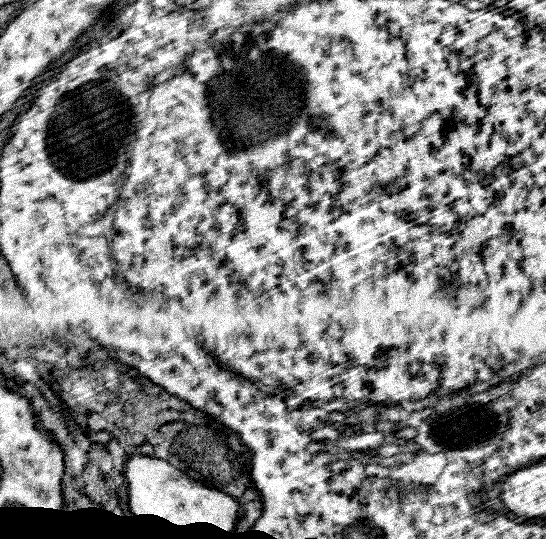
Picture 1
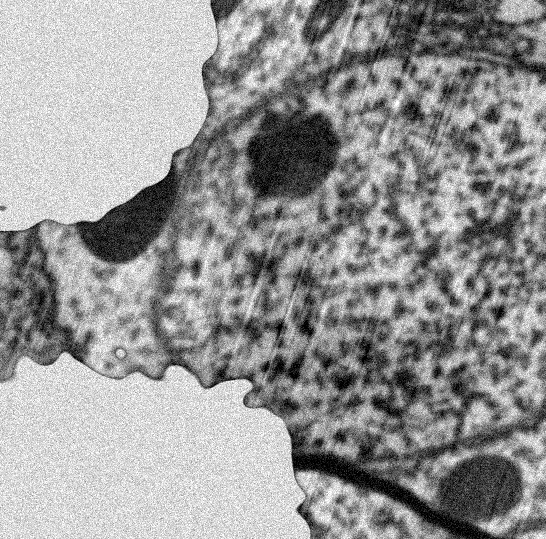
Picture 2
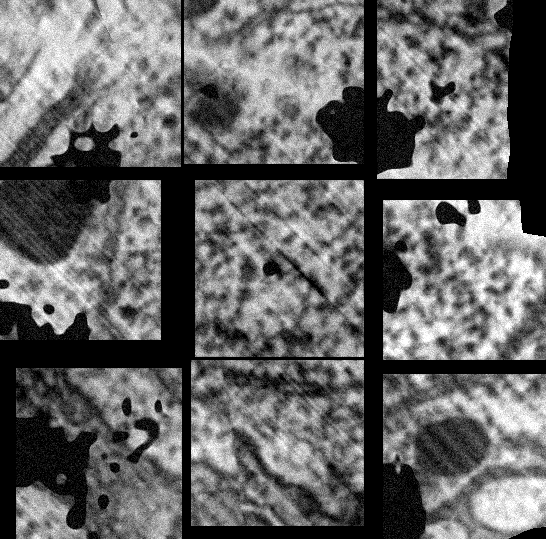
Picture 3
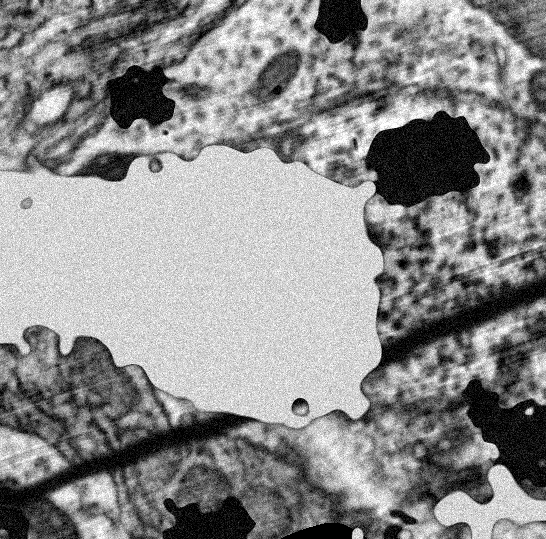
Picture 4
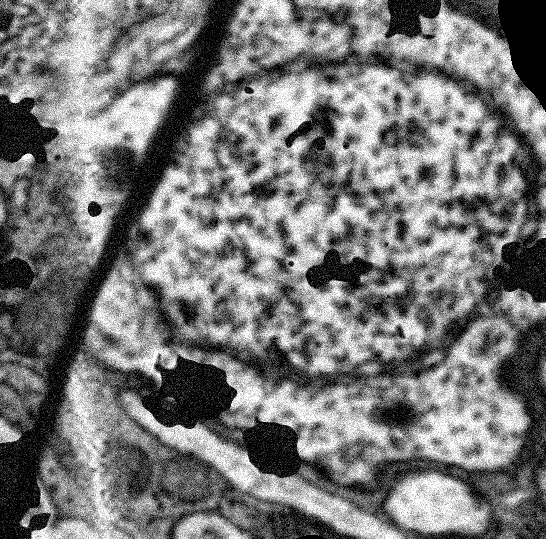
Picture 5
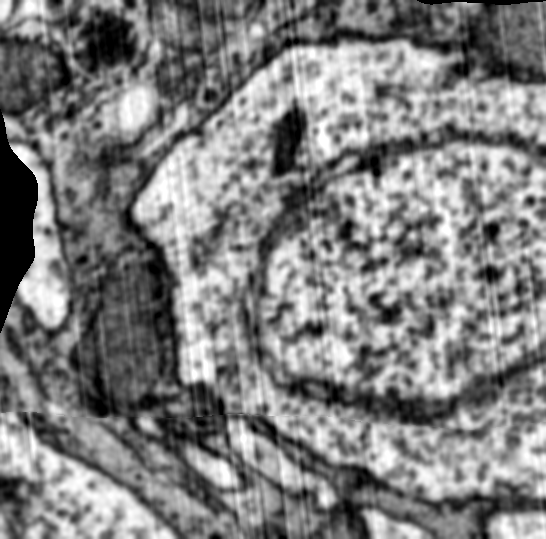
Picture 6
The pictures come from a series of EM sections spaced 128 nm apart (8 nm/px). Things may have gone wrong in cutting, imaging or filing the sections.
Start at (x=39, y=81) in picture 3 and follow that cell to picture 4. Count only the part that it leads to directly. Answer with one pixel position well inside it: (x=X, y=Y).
(x=49, y=109)

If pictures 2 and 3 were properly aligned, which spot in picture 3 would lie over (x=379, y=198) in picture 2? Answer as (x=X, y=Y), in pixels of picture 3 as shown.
(x=307, y=148)

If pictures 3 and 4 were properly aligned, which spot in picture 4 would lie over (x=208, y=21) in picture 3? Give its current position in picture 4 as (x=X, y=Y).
(x=291, y=86)

